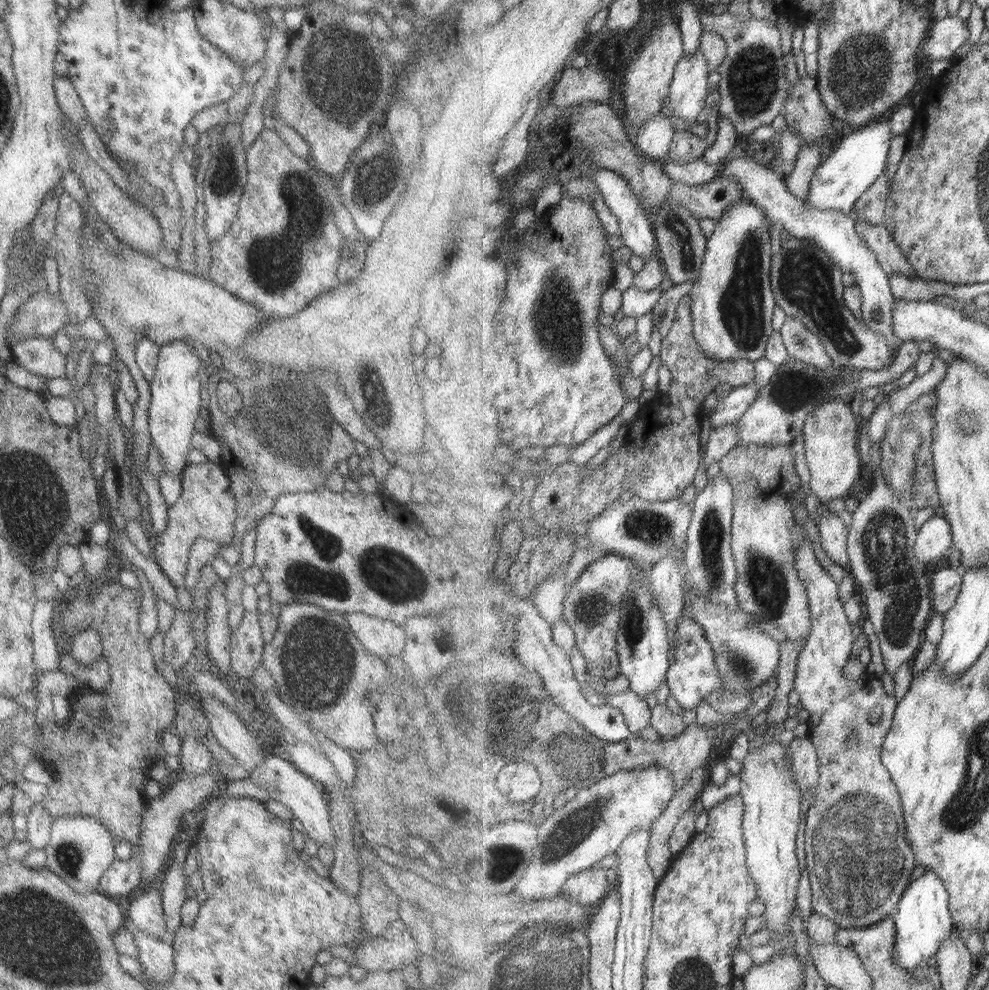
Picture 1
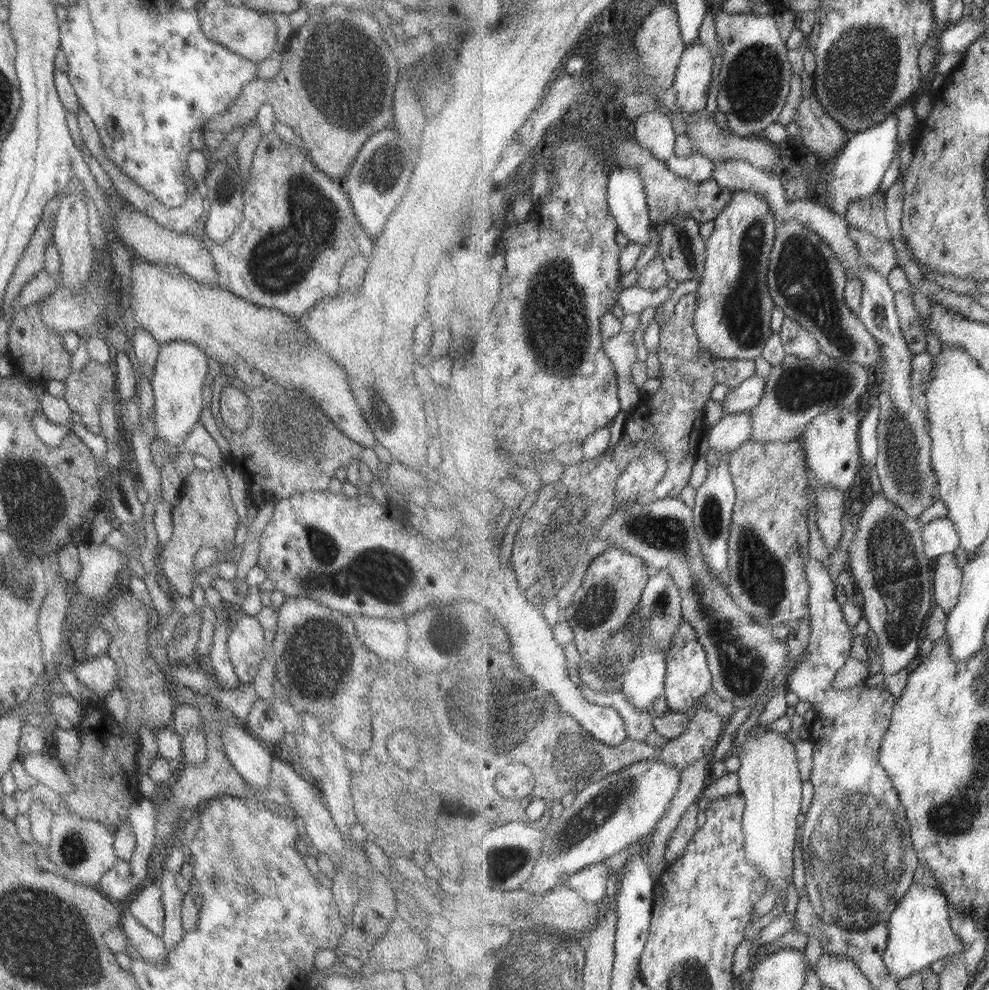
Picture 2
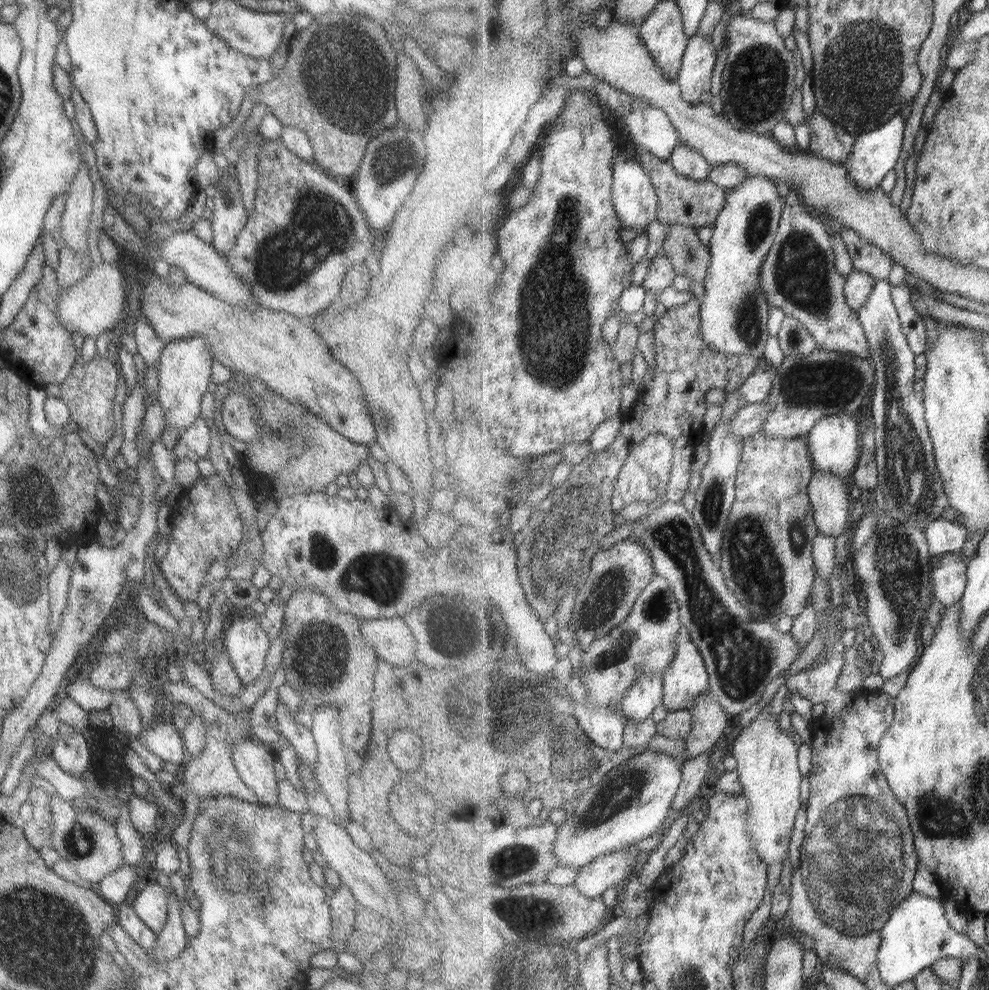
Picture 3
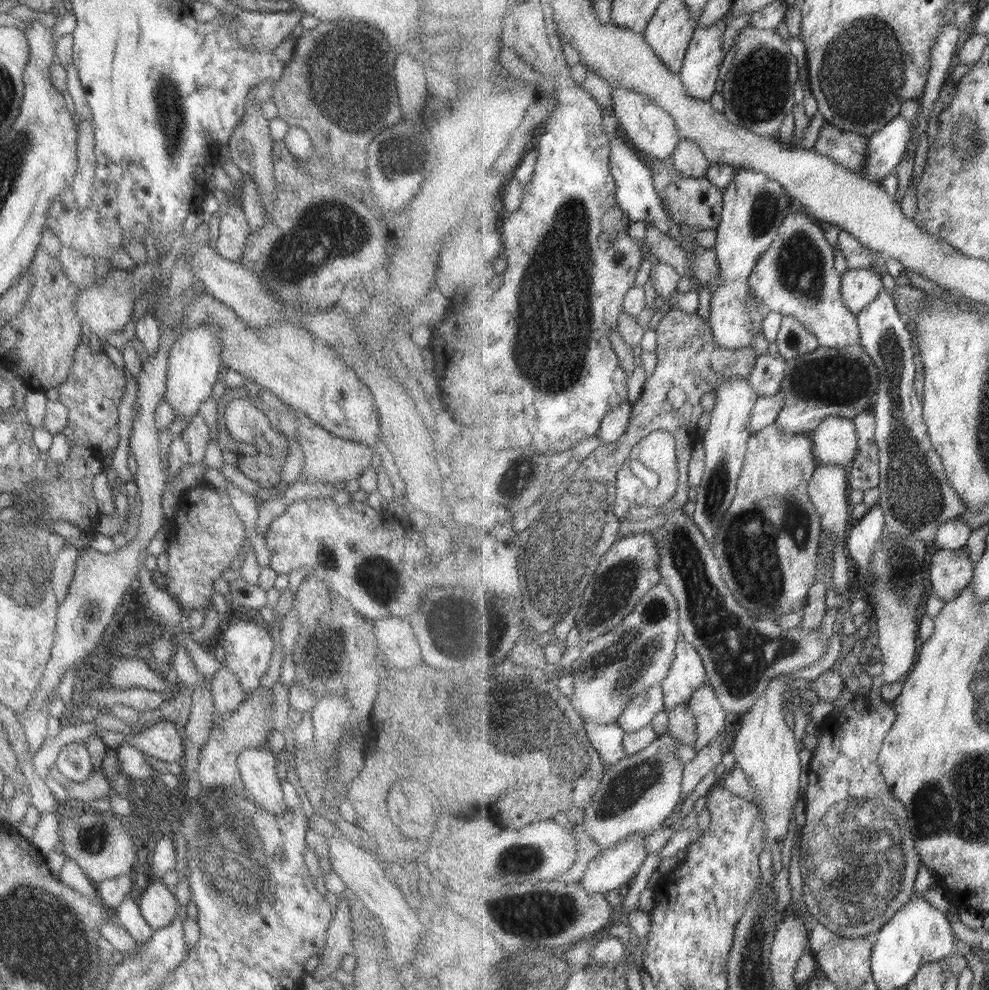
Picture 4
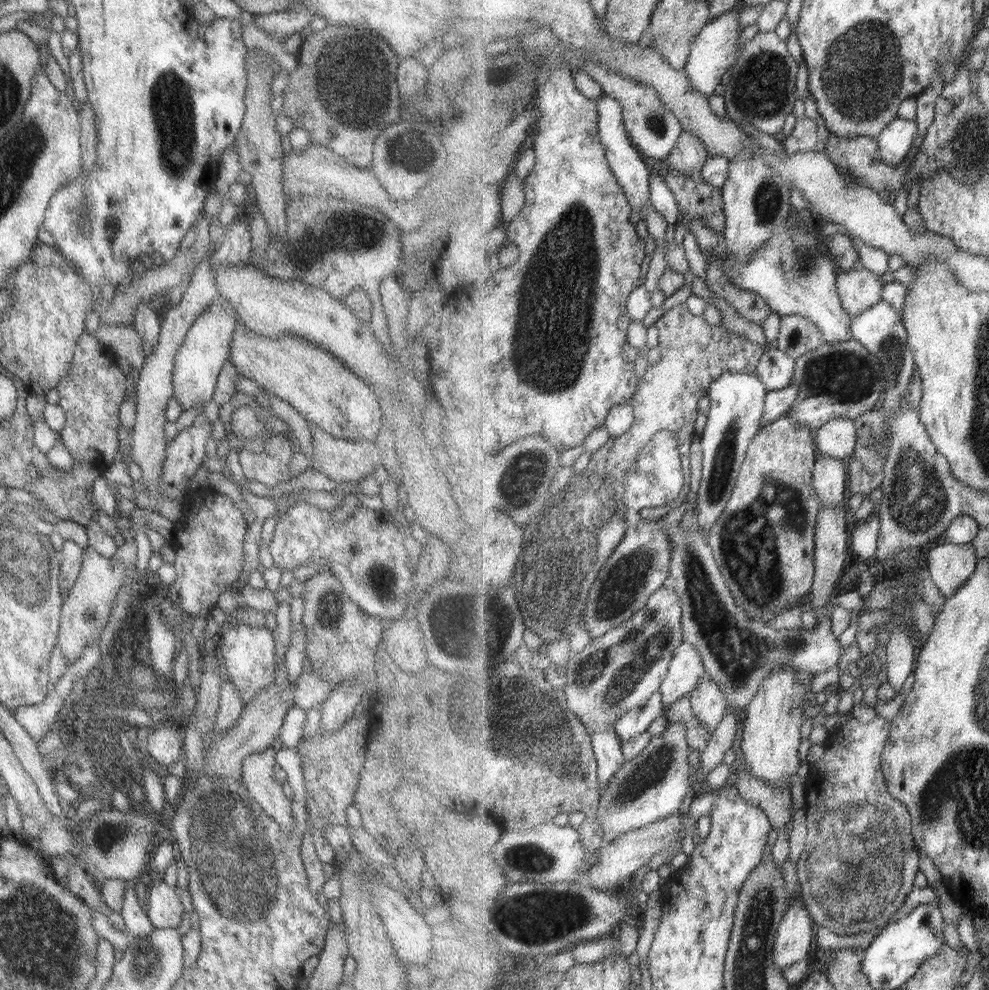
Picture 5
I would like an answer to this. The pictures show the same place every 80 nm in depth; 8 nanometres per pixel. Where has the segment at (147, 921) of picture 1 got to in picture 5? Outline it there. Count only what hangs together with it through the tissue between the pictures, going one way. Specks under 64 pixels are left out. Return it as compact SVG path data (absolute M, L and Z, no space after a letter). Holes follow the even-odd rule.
M157 880L145 891L149 893L146 915L155 930L176 929L183 916L183 906L174 887Z

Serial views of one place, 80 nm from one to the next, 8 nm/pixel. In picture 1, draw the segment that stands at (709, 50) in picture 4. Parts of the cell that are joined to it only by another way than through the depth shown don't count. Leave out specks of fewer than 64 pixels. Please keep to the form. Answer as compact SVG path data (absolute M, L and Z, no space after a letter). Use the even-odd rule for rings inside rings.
M703 53L685 56L679 61L671 82L669 107L674 116L697 126L699 114L705 110L705 100L713 92L709 85L709 61Z

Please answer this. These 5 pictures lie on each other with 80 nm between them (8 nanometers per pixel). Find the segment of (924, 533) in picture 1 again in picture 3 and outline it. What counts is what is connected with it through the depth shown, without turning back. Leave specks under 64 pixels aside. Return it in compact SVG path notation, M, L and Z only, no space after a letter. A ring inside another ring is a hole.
M943 518L932 522L924 532L934 559L947 553L959 553L970 538L965 525Z

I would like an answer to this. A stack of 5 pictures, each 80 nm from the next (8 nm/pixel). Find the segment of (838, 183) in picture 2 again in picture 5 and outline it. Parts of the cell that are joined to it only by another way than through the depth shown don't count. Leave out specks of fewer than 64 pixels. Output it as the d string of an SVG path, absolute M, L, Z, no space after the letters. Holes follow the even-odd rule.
M897 118L877 139L882 161L898 165L907 158L911 148L915 146L915 138L919 134L917 122Z

